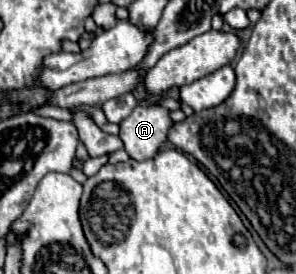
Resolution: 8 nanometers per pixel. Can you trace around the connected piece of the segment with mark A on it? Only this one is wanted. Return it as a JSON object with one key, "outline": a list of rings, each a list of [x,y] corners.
{"outline":[[[157,104],[149,108],[135,106],[135,110],[119,124],[119,138],[133,160],[147,160],[153,158],[167,140],[171,124],[173,120],[169,118],[167,108]]]}

